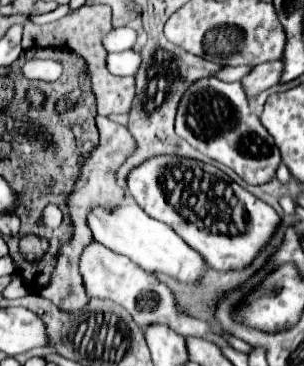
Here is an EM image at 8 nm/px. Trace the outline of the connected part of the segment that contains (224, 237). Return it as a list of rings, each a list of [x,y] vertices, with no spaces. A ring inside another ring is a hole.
[[[155,155],[137,165],[127,175],[127,191],[149,217],[167,223],[217,271],[249,265],[279,223],[271,205],[233,183],[223,171],[177,155]]]

